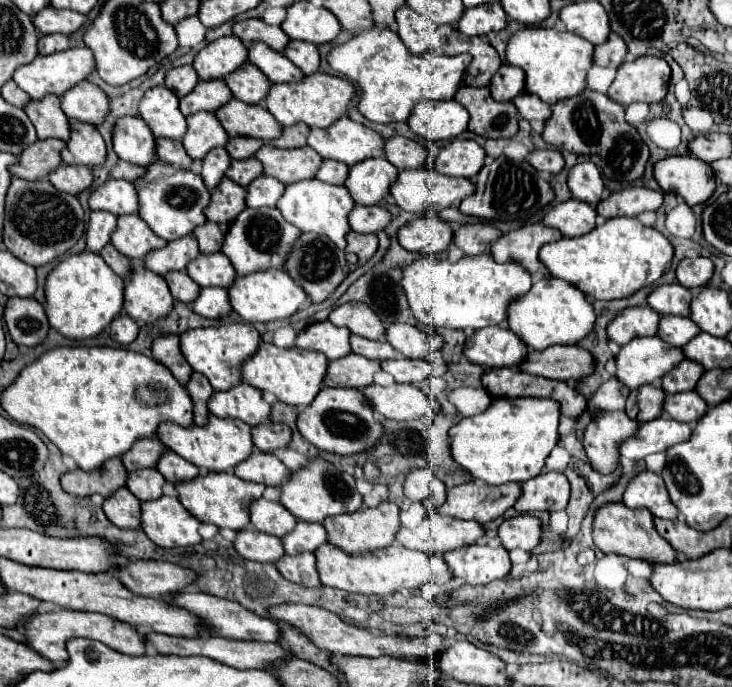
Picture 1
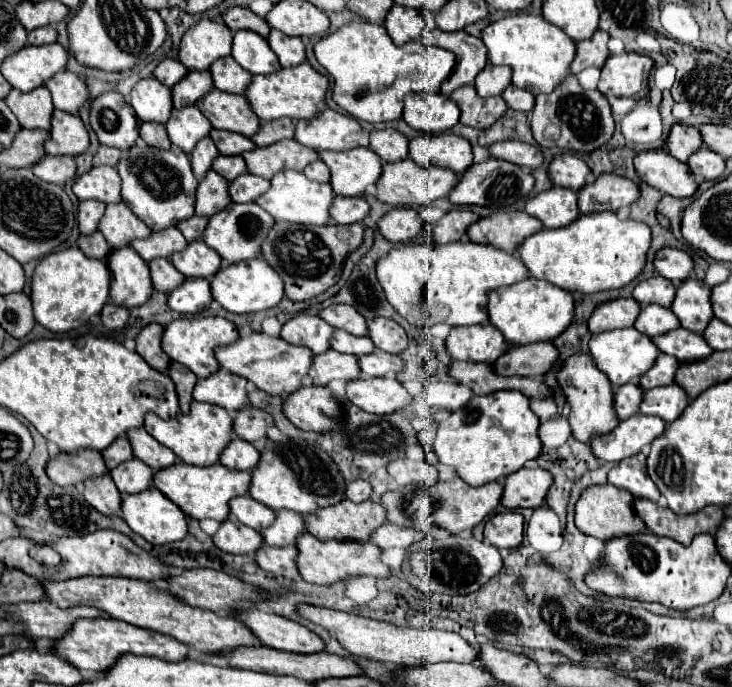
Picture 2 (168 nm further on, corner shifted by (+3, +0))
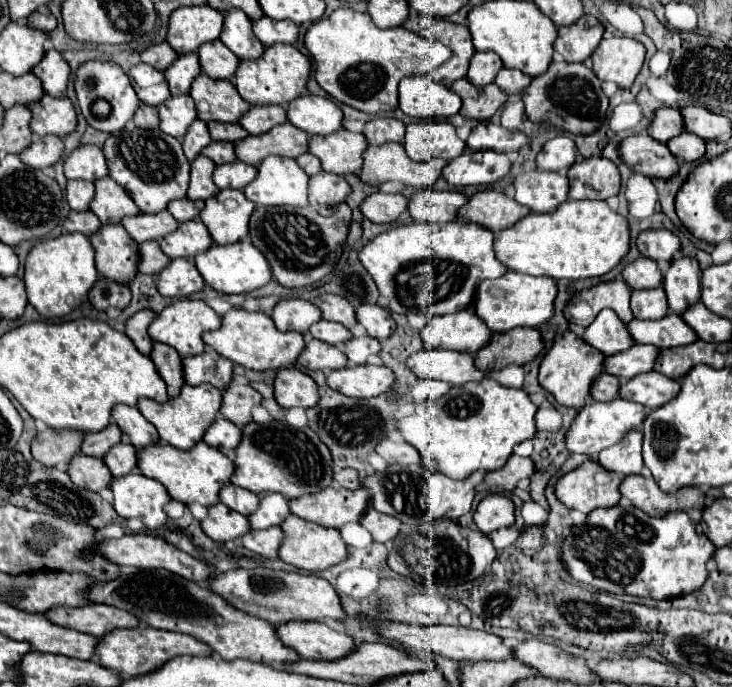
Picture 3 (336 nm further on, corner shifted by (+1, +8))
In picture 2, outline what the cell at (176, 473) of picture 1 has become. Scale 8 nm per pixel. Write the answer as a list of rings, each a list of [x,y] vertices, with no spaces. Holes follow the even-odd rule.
[[[132,429],[132,431],[128,431],[128,439],[132,443],[134,457],[140,459],[140,461],[144,461],[154,471],[166,469],[166,467],[170,467],[170,465],[176,463],[174,451],[170,451],[164,445],[160,445],[154,437],[150,437],[146,433],[146,429]]]

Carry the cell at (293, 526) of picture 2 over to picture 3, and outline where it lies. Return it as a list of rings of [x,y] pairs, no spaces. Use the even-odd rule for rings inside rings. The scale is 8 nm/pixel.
[[[274,493],[274,495],[260,495],[260,505],[254,515],[248,515],[252,529],[268,529],[274,525],[280,525],[286,515],[290,515],[288,499]]]

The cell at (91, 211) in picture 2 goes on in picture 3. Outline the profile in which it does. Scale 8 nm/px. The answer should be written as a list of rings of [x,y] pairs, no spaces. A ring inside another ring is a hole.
[[[68,179],[66,183],[66,201],[74,211],[86,211],[94,197],[94,183],[82,179]]]

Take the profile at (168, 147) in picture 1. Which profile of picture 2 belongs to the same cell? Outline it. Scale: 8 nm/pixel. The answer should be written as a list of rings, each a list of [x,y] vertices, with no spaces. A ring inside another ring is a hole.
[[[142,123],[140,137],[150,147],[156,147],[156,149],[170,149],[170,145],[172,145],[168,139],[168,133],[166,133],[166,127],[160,123]]]

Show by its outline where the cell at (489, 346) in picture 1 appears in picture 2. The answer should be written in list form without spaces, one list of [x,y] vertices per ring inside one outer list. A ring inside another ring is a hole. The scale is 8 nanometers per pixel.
[[[490,323],[486,325],[470,325],[470,327],[456,327],[450,331],[446,339],[448,353],[460,361],[484,361],[496,363],[496,359],[508,351],[508,341],[496,327]]]

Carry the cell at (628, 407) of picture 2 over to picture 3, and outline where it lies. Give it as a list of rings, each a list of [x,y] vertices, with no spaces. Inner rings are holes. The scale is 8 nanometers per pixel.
[[[600,373],[590,387],[590,397],[594,401],[612,401],[614,397],[618,397],[618,389],[620,389],[620,381],[614,375]]]

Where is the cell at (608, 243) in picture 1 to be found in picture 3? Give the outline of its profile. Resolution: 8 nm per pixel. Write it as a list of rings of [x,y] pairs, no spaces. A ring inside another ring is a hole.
[[[568,199],[552,213],[530,213],[512,227],[494,235],[494,253],[500,263],[518,273],[546,275],[552,279],[600,277],[614,269],[628,253],[630,231],[626,219],[604,201]]]

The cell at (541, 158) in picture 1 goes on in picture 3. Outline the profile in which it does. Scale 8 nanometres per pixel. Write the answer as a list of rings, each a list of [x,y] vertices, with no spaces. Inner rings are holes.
[[[480,123],[472,129],[468,137],[468,149],[470,151],[482,151],[482,149],[494,149],[498,153],[506,151],[518,151],[520,147],[528,145],[528,137],[520,131],[508,131],[502,125],[494,123]]]

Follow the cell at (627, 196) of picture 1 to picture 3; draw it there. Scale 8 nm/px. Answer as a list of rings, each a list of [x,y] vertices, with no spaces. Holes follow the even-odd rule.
[[[588,157],[568,169],[570,199],[608,199],[620,191],[620,173],[606,157]]]

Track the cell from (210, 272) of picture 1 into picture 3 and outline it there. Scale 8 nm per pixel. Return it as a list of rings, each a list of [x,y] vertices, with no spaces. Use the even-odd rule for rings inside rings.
[[[192,219],[192,221],[180,223],[178,231],[162,237],[158,243],[160,243],[160,249],[170,259],[176,259],[176,257],[194,259],[194,255],[204,253],[212,245],[212,239],[204,223],[200,219]]]

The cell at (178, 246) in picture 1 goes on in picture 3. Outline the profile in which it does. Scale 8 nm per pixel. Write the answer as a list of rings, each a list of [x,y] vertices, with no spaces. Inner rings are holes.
[[[160,211],[154,215],[138,213],[132,217],[126,217],[122,219],[122,225],[136,243],[144,243],[144,241],[158,241],[164,235],[176,231],[178,221],[168,211]]]

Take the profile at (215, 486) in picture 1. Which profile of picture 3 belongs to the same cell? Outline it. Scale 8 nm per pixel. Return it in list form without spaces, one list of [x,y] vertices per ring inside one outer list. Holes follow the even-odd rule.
[[[204,441],[190,451],[180,451],[172,445],[156,443],[138,451],[138,469],[142,471],[142,475],[160,481],[172,499],[182,501],[184,505],[202,503],[204,507],[212,507],[218,503],[220,487],[230,481],[234,463],[218,449],[208,447]]]

